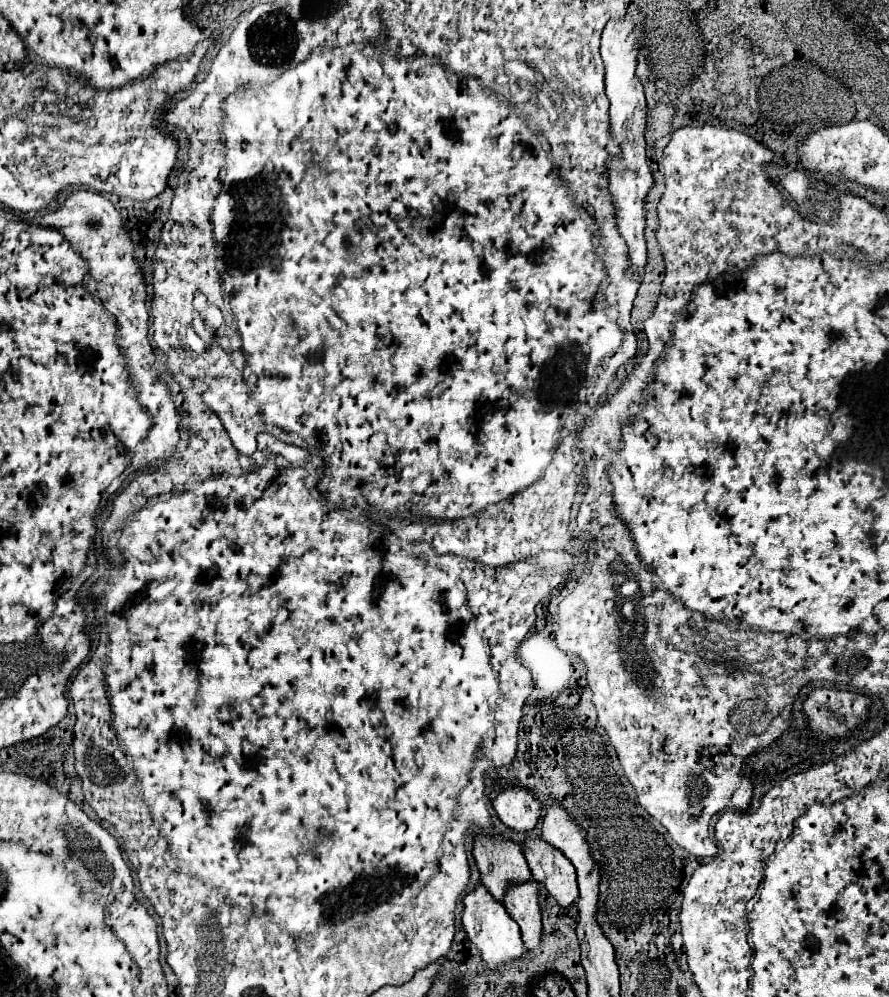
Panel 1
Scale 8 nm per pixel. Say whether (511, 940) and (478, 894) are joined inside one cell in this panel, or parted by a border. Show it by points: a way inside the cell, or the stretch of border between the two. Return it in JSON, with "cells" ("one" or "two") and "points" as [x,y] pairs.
{"cells":"one","points":[[504,931]]}

